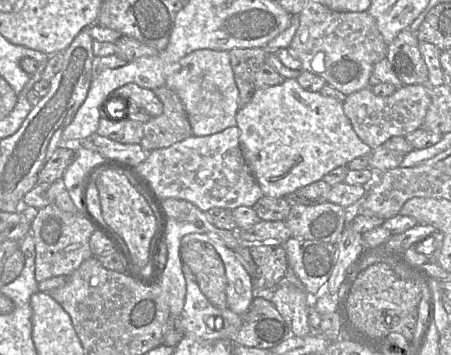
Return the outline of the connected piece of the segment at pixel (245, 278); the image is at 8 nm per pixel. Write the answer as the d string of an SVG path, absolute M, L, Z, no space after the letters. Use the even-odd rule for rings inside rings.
M191 233L183 236L181 245L195 240L210 243L221 257L227 281L227 308L238 315L244 315L256 295L254 279L245 270L236 253L225 246L217 236L209 233Z

